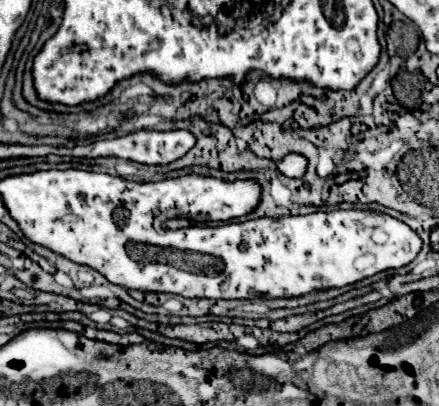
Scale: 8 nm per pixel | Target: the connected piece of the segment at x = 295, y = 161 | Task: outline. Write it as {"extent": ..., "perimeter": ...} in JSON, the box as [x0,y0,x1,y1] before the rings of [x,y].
{"extent":[276,154,306,178],"perimeter":[[[288,154],[284,160],[280,160],[280,162],[276,162],[278,164],[278,168],[284,172],[284,170],[294,170],[296,174],[296,178],[298,176],[304,176],[304,172],[306,172],[306,160],[300,156],[300,154]]]}

